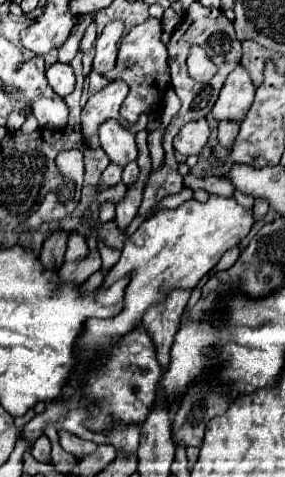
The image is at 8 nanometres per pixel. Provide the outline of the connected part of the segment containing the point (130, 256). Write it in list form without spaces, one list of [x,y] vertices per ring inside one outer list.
[[[210,195],[206,203],[194,199],[182,203],[176,209],[166,209],[146,219],[134,235],[124,243],[120,261],[112,267],[104,283],[114,283],[116,279],[130,275],[130,283],[124,295],[124,309],[112,319],[88,319],[86,327],[78,339],[78,357],[90,359],[92,355],[110,349],[112,341],[132,333],[140,327],[146,309],[164,299],[172,289],[194,289],[198,281],[220,261],[224,251],[238,245],[254,227],[256,219],[250,209],[236,203],[234,197]]]

